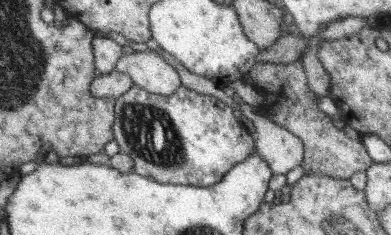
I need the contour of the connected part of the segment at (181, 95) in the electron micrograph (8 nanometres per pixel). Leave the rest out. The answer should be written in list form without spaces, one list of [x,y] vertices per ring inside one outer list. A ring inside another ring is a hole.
[[[133,85],[116,100],[116,142],[120,151],[132,157],[133,171],[158,182],[207,187],[219,183],[233,168],[256,153],[253,137],[241,129],[233,109],[211,95],[203,95],[181,85],[173,95],[149,93]]]

